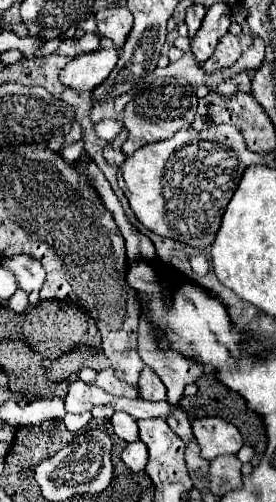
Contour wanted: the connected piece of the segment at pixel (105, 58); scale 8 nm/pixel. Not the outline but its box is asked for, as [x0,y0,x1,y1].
[60,49,116,91]

